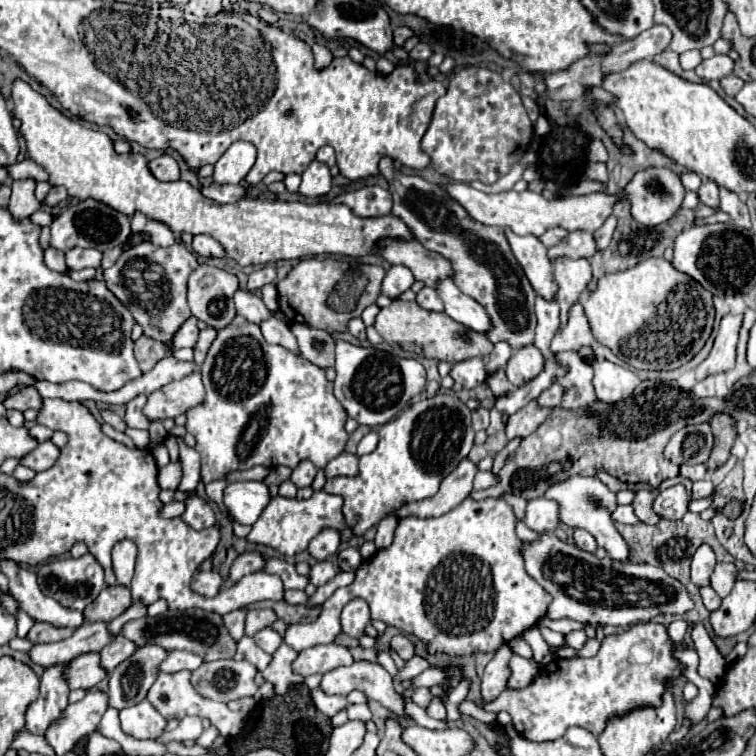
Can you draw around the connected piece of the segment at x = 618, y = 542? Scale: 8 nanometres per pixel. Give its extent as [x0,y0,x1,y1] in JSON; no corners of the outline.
[547,476,629,562]

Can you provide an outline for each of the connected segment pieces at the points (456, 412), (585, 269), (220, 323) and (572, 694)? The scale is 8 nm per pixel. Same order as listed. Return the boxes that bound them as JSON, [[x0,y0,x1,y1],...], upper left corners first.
[[323,394,475,536],[553,258,593,328],[189,264,239,330],[483,624,681,742]]

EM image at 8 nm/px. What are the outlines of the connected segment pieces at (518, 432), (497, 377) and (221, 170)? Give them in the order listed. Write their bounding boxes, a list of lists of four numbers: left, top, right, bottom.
[[505,400,551,440],[487,370,513,398],[213,142,257,184]]

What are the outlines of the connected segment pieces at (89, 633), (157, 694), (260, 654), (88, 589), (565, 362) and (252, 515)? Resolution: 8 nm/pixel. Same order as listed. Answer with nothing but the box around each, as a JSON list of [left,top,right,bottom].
[[29,622,113,668],[147,670,241,738],[235,636,271,684],[37,554,105,612],[555,352,597,410],[223,481,270,524]]

